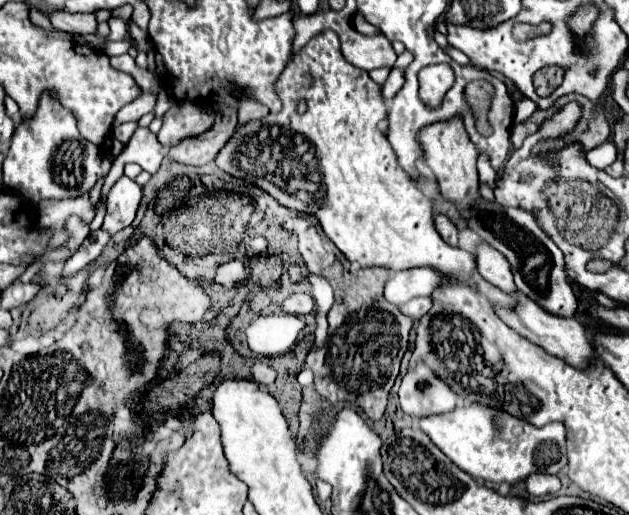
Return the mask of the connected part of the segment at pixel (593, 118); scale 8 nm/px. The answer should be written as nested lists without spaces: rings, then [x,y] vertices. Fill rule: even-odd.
[[[577,94],[567,96],[567,100],[577,100],[583,106],[581,120],[575,124],[575,130],[571,132],[571,136],[567,136],[567,142],[581,142],[585,152],[607,142],[611,136],[611,126],[605,120],[603,108],[589,102],[585,96],[577,96]]]

